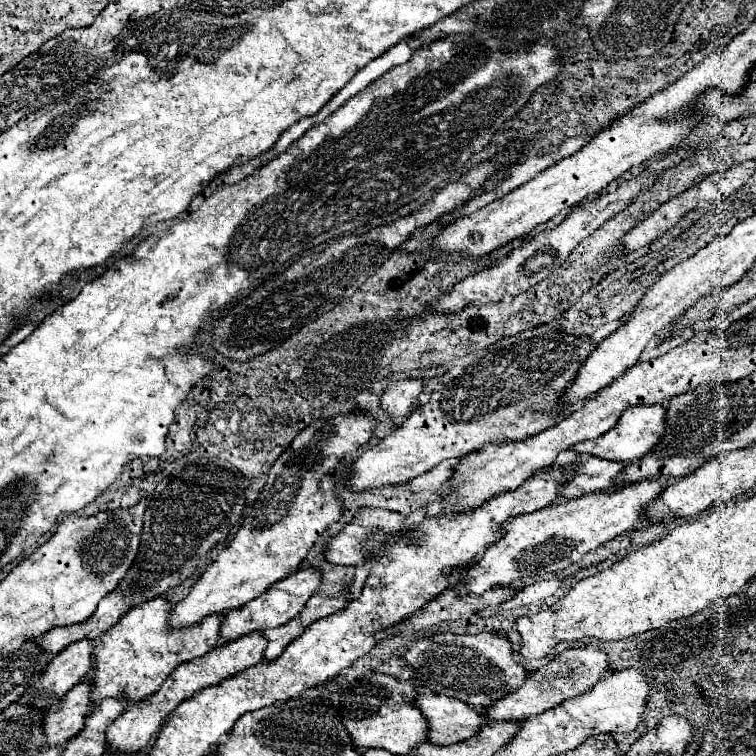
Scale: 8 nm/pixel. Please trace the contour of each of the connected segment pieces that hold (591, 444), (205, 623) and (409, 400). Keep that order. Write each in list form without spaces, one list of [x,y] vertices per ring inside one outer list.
[[[641,405],[641,407],[627,409],[621,415],[621,419],[617,421],[617,425],[613,429],[609,429],[603,437],[597,437],[595,441],[583,441],[583,443],[575,445],[573,449],[577,453],[589,453],[589,455],[603,457],[603,459],[631,463],[631,461],[643,457],[645,453],[649,453],[661,441],[665,431],[667,431],[667,409],[663,405]]]
[[[153,597],[135,605],[119,619],[119,623],[111,631],[105,631],[99,637],[95,645],[97,673],[93,677],[93,703],[99,703],[105,697],[127,697],[131,701],[141,701],[153,695],[177,665],[203,657],[219,645],[221,623],[225,621],[227,613],[213,613],[209,617],[203,617],[203,621],[195,625],[171,627],[171,609],[173,603],[167,597]]]
[[[399,379],[393,381],[381,395],[381,407],[391,413],[391,417],[409,415],[419,405],[419,395],[423,393],[423,379]]]

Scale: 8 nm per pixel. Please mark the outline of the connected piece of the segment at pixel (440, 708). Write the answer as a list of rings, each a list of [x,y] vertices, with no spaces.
[[[419,695],[417,705],[429,721],[429,741],[435,745],[453,745],[475,737],[485,725],[485,713],[445,695]]]

